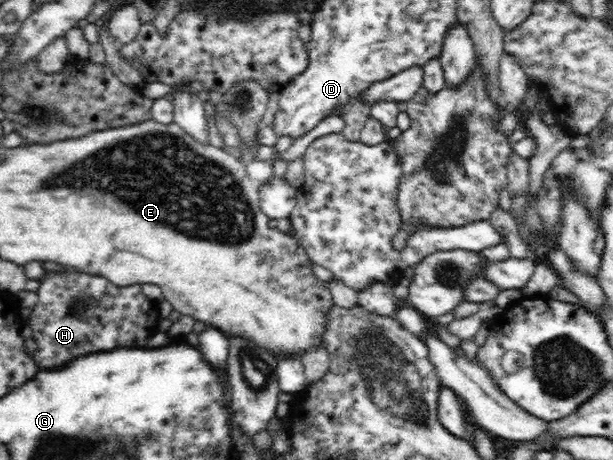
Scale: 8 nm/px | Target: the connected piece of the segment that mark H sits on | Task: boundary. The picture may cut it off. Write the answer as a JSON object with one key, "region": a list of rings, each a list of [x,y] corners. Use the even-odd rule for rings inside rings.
{"region":[[[79,271],[67,275],[47,273],[40,282],[36,292],[39,301],[26,320],[37,343],[33,357],[38,369],[59,369],[67,365],[67,361],[95,351],[111,351],[119,347],[141,349],[154,335],[153,331],[157,331],[155,323],[161,320],[157,305],[161,303],[147,298],[139,284],[121,288],[107,283],[103,277]],[[121,311],[125,311],[125,321],[121,319]]]}

